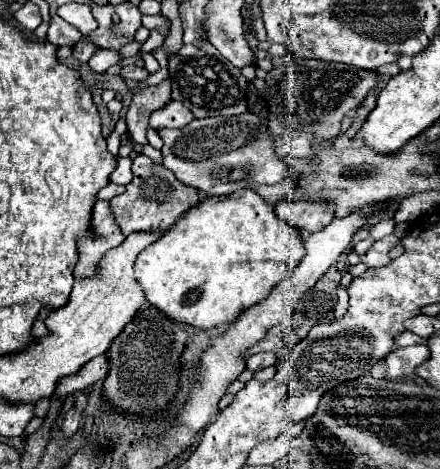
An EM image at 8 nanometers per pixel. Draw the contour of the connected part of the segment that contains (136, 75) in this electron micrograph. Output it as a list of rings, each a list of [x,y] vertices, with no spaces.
[[[126,62],[126,64],[122,66],[120,76],[122,76],[124,80],[138,80],[138,82],[142,82],[142,80],[148,78],[148,70],[146,70],[146,68],[138,68],[134,62]]]

